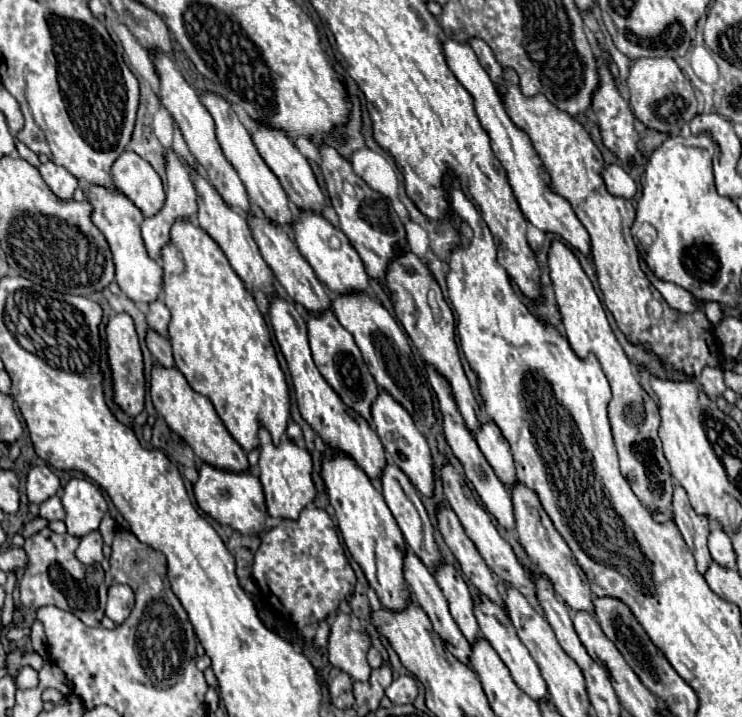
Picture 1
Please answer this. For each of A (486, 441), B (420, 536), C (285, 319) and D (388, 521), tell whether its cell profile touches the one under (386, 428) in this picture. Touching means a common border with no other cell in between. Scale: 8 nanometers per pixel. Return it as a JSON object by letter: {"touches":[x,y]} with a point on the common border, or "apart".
{"A":"apart","B":{"touches":[406,477]},"C":{"touches":[380,443]},"D":"apart"}

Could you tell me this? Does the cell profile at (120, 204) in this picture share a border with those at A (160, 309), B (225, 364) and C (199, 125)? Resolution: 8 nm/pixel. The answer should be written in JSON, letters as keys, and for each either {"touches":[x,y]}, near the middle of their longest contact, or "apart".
{"A":{"touches":[154,300]},"B":{"touches":[162,278]},"C":"apart"}

